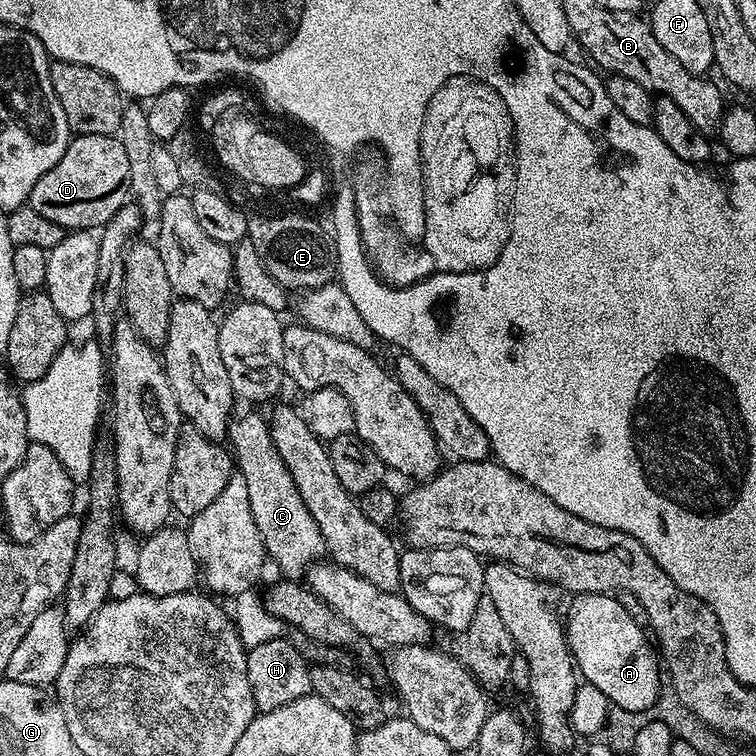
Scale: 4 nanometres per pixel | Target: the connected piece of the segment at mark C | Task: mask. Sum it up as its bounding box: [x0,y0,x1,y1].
[226,402,328,581]

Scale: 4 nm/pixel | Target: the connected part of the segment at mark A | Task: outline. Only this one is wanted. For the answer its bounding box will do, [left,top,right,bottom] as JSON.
[575,592,662,710]

